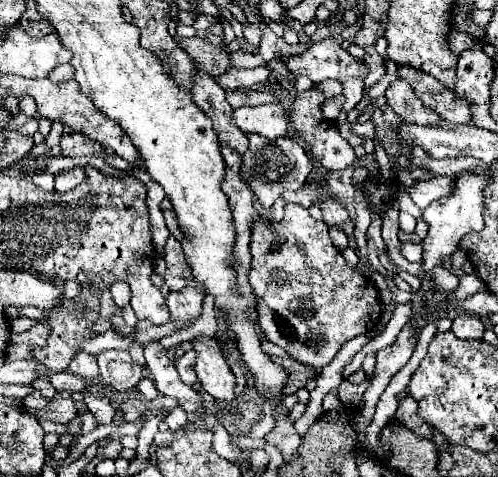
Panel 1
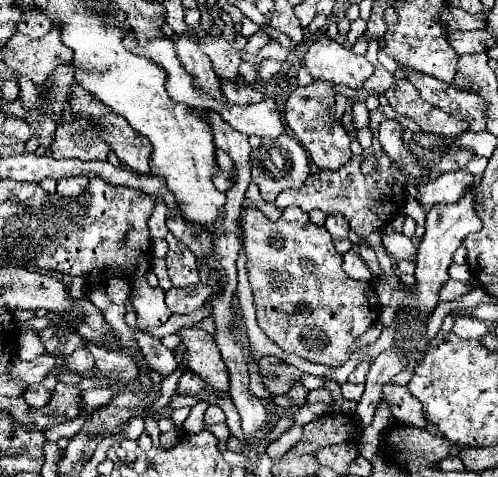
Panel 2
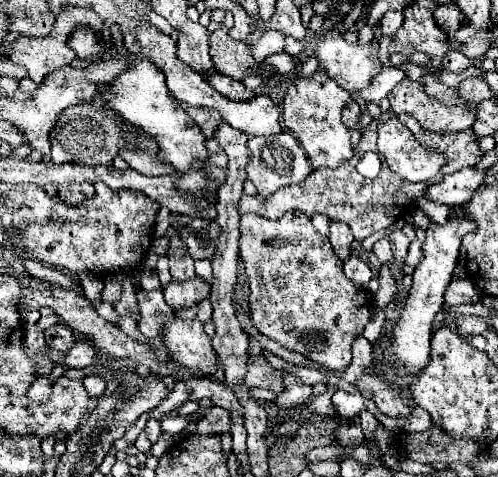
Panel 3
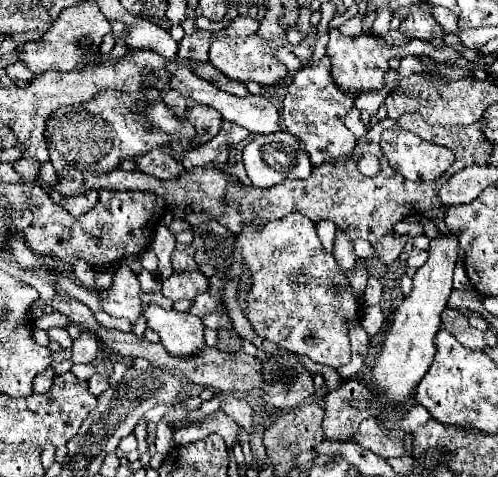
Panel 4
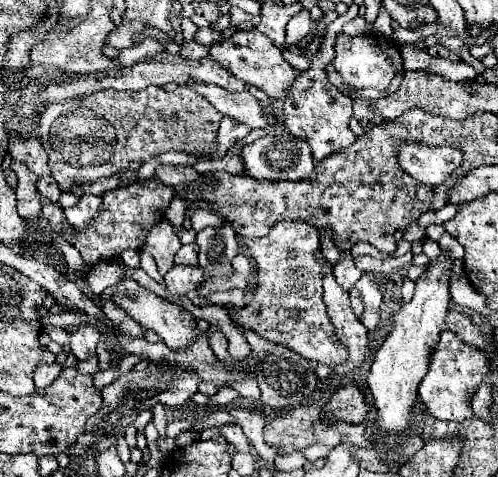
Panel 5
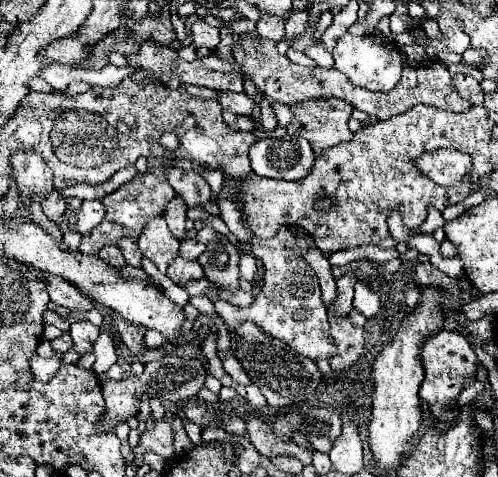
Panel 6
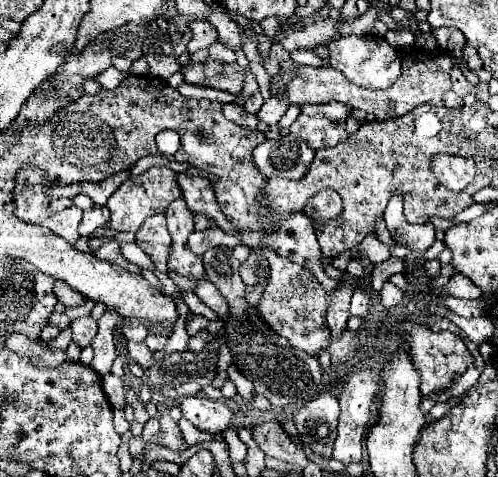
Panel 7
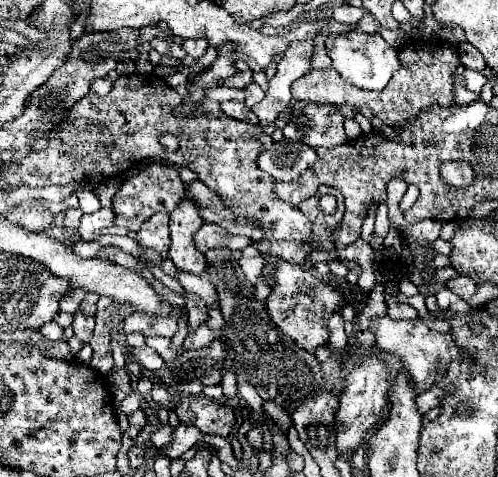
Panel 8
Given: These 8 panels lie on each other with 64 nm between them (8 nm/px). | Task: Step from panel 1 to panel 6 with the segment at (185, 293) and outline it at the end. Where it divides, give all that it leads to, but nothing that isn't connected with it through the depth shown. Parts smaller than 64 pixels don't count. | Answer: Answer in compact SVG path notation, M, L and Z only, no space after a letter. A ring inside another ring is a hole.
M176 256L176 260L170 262L168 270L166 270L166 276L174 282L174 284L186 284L190 280L200 280L204 276L202 268L198 262L186 262L186 260L180 260L180 256Z

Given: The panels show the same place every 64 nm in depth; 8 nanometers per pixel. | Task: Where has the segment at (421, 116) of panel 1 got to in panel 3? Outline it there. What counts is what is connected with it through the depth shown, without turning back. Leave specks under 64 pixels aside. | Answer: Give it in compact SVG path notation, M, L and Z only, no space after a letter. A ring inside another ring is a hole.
M408 78L392 88L390 108L394 114L406 112L414 116L430 132L462 132L472 128L476 120L476 112L472 112L474 106L458 104L456 108L448 108L430 96L424 96L424 88Z

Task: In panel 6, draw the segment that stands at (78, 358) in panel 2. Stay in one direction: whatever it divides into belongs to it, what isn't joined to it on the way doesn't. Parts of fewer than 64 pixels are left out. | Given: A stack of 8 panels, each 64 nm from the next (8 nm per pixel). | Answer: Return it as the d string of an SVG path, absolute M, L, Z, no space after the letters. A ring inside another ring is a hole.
M76 322L76 324L72 324L70 338L74 342L74 350L80 356L92 352L92 346L94 346L94 340L98 338L98 334L100 334L100 328L90 324L90 322Z

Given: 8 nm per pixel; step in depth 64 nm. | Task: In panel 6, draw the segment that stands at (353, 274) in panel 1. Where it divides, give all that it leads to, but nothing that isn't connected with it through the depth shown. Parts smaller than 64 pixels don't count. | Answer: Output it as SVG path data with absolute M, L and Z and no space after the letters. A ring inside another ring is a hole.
M282 226L276 232L276 236L268 240L252 238L250 252L264 266L264 284L256 300L248 308L238 308L214 296L214 290L208 292L208 298L214 302L216 312L224 318L224 322L230 328L238 328L244 322L252 322L268 336L288 344L292 350L304 354L310 360L322 360L322 358L330 360L336 354L336 346L328 332L330 324L326 316L326 306L320 300L320 284L316 280L314 270L308 264L304 264L306 260L302 252L306 248L308 242L296 236L296 230L290 226Z

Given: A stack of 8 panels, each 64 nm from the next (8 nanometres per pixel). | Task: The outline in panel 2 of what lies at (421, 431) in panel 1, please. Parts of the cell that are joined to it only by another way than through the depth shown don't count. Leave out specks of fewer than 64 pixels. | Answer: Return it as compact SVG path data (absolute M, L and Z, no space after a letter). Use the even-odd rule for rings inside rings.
M384 386L382 390L384 398L390 400L392 404L392 414L396 420L408 424L408 426L414 426L414 428L426 428L426 420L422 416L422 408L420 408L420 402L408 392L408 388L402 388L402 386Z

